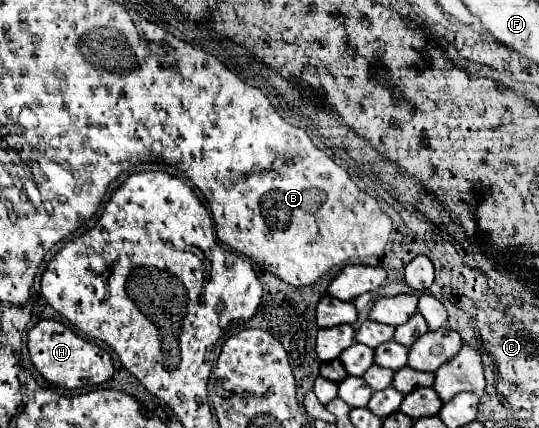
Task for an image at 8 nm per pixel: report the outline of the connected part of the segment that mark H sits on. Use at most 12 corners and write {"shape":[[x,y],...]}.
{"shape":[[58,321],[28,333],[34,367],[56,387],[102,385],[104,349]]}

